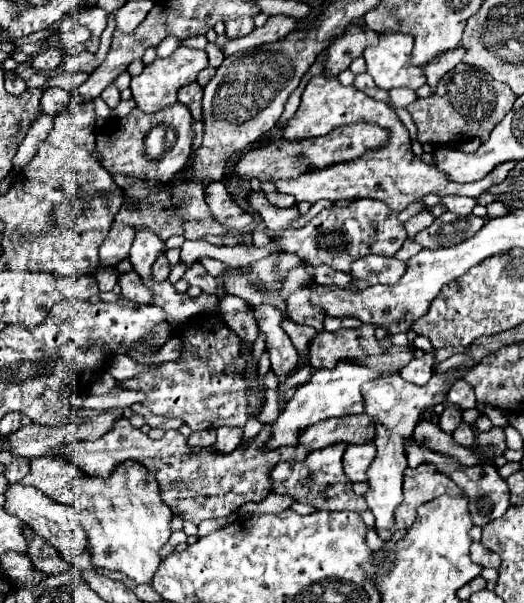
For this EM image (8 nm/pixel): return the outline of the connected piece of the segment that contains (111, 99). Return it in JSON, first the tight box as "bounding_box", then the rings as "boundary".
{"bounding_box":[101,85,121,109],"boundary":[[[109,85],[109,87],[101,93],[101,99],[107,103],[109,109],[115,109],[115,107],[119,105],[119,101],[121,101],[121,97],[119,97],[119,89],[117,89],[115,85]]]}

